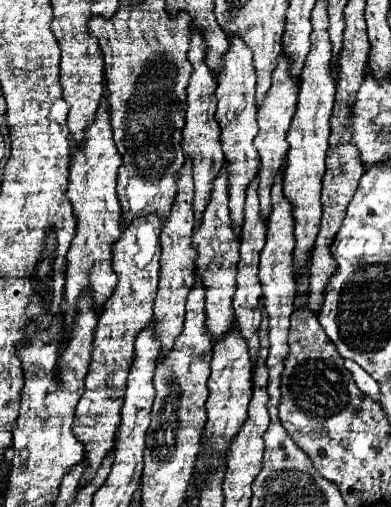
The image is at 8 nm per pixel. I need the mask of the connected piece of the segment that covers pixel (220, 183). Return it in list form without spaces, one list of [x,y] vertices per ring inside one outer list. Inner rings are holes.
[[[227,164],[219,170],[219,174],[213,180],[211,196],[205,206],[205,212],[199,220],[199,224],[193,230],[193,246],[199,252],[195,260],[195,274],[205,282],[207,296],[205,296],[205,312],[207,312],[207,330],[213,338],[229,326],[229,318],[233,318],[233,294],[235,294],[235,274],[237,274],[237,262],[239,262],[239,236],[233,228],[233,222],[229,218],[229,170]]]

